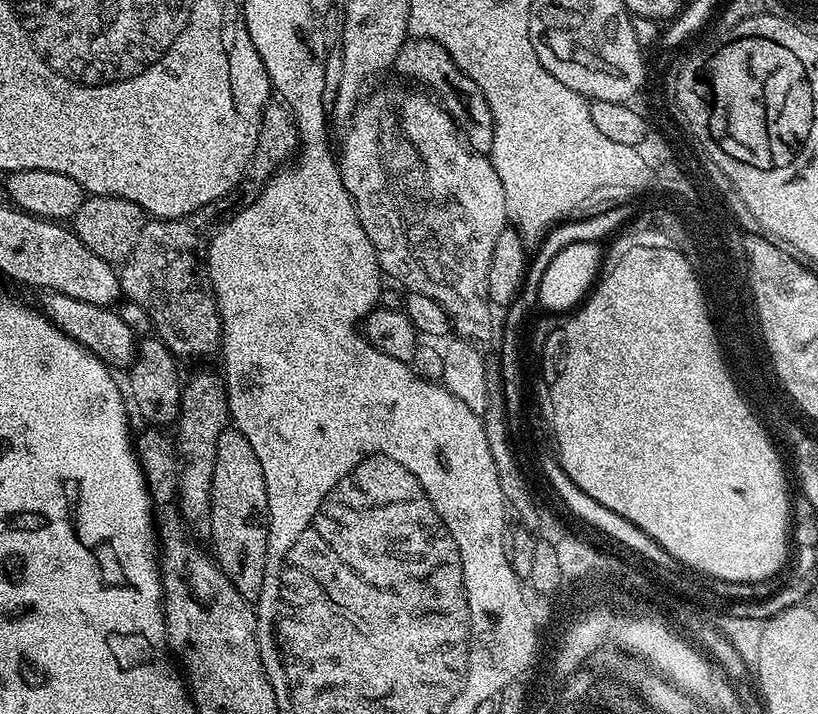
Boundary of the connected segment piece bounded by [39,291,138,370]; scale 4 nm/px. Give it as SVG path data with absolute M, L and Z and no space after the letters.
M45 291L39 307L53 324L63 330L74 342L78 342L86 350L90 350L109 369L127 370L136 360L138 337L122 322L119 311L111 307L94 306L94 302L78 302L78 298L70 298L66 294Z

